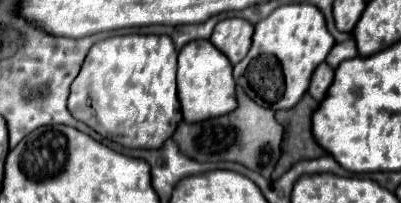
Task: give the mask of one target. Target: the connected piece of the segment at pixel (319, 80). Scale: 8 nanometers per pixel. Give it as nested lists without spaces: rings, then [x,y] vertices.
[[[326,62],[320,64],[320,68],[316,68],[316,72],[312,74],[312,84],[310,84],[310,88],[308,88],[308,94],[310,94],[316,102],[320,102],[320,100],[324,98],[326,90],[328,90],[328,86],[332,84],[332,80],[334,80],[334,70],[332,70]]]

